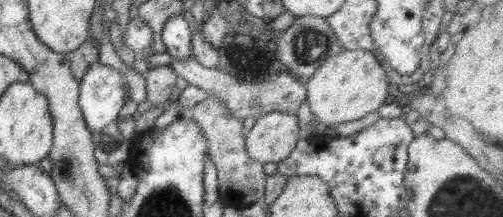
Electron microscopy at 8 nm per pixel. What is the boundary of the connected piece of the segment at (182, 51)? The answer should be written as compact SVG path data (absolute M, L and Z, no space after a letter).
M173 16L165 24L162 30L162 41L172 58L186 60L192 56L192 33L189 22L182 16Z

